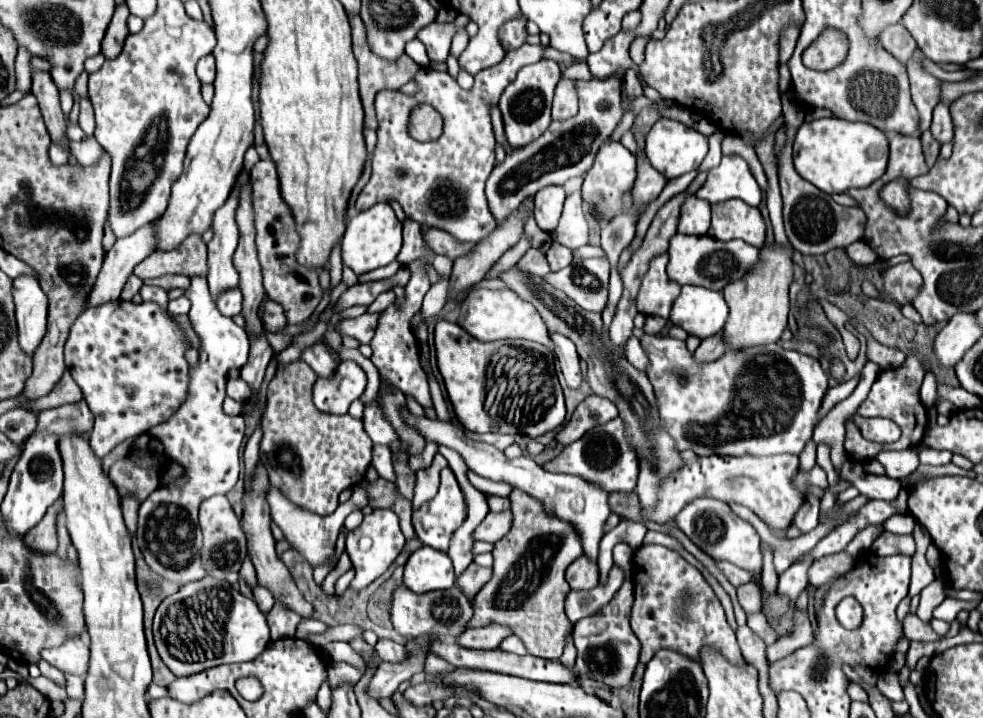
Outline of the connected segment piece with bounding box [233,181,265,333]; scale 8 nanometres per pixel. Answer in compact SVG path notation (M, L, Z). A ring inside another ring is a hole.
M251 181L239 185L239 207L237 207L237 227L239 227L239 245L237 245L237 251L233 255L233 263L239 271L239 289L243 293L243 311L241 315L245 317L245 329L247 331L253 331L253 333L261 333L263 331L263 325L259 321L259 315L257 315L257 309L261 305L261 299L263 299L263 285L261 285L261 265L259 265L259 259L257 259L257 247L255 247L255 211L253 211L253 203L251 203Z

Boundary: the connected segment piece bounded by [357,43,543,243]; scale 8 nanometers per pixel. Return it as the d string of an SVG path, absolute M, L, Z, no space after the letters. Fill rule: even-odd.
M523 45L509 51L505 59L489 69L475 75L475 87L463 91L449 73L439 73L433 69L421 69L415 75L419 91L415 95L405 95L399 91L380 91L375 98L375 113L379 121L377 147L373 153L373 175L365 189L359 193L357 209L363 211L379 201L399 201L405 215L427 223L429 227L445 229L461 241L479 243L495 231L497 221L493 219L487 199L485 181L495 165L495 135L491 125L491 109L497 107L503 89L515 79L517 71L525 65L539 61L543 55L541 45ZM421 103L435 107L443 117L443 135L429 143L419 143L407 131L407 109ZM397 169L405 169L405 175L395 175Z

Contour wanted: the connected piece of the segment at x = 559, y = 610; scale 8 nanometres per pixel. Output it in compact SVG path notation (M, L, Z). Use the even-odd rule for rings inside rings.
M515 489L509 499L513 525L511 531L495 543L493 577L475 595L473 617L467 623L467 629L499 623L511 627L511 631L523 641L527 653L543 659L559 659L567 637L573 635L573 623L563 609L569 591L565 569L571 561L583 555L581 539L571 523L555 519L555 515L545 515L543 503L531 499L531 495Z

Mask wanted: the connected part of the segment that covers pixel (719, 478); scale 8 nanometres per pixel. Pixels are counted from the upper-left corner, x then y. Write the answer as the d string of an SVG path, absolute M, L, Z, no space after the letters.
M709 455L699 457L697 461L687 463L675 475L663 479L659 487L659 503L655 509L643 509L643 517L667 523L673 519L687 503L697 497L713 497L719 501L735 501L749 507L755 515L759 515L769 527L787 529L791 525L793 515L801 507L801 497L791 485L791 477L799 467L799 457L795 455L773 455L773 457L729 457L729 455Z

